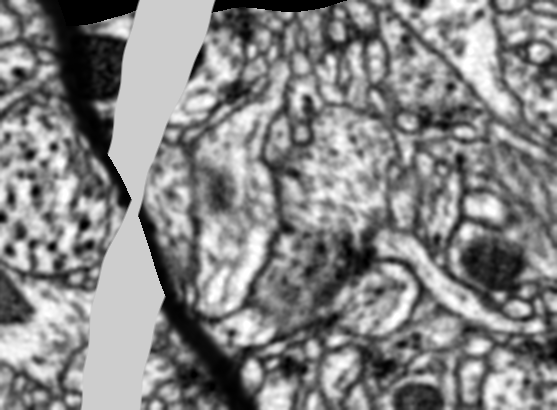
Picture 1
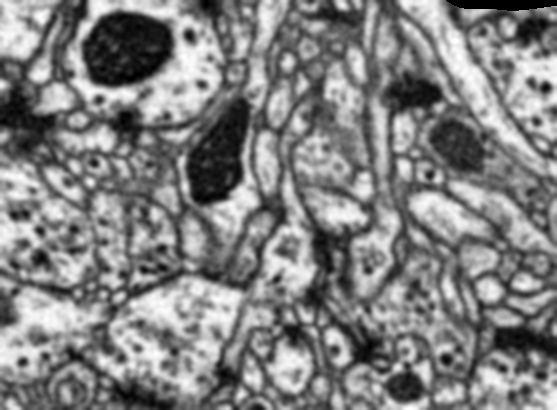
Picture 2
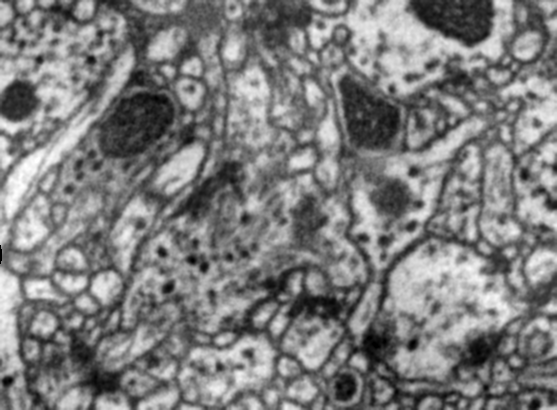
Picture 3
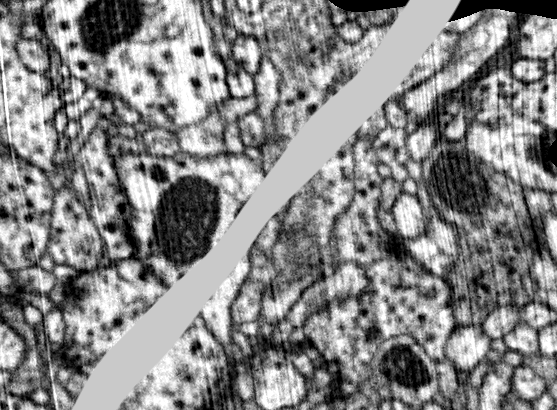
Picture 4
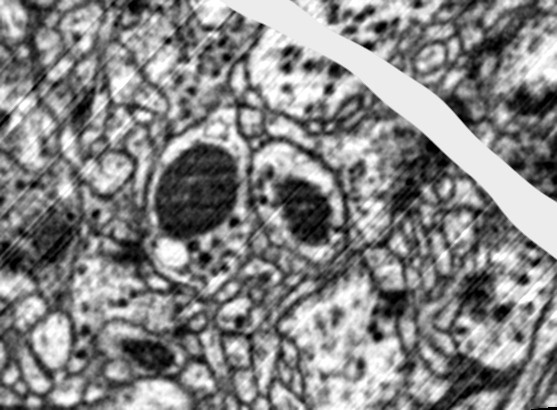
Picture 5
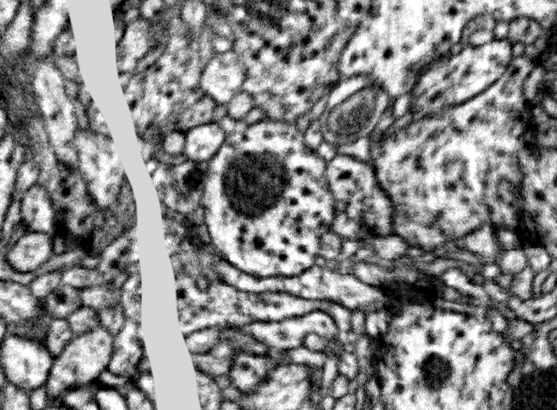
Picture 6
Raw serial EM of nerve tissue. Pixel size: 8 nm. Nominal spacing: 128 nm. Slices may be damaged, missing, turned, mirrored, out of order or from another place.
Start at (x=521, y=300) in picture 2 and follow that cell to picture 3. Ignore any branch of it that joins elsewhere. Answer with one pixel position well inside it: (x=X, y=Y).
(x=39, y=290)

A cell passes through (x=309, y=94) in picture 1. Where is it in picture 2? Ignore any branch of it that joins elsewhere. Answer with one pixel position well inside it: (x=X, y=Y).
(x=279, y=105)

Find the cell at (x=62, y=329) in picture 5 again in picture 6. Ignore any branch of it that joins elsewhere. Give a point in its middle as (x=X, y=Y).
(x=84, y=358)

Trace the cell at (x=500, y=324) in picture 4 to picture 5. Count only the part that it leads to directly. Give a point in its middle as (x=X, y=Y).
(x=27, y=310)

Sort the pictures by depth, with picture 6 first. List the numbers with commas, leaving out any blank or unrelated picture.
6, 5, 4, 3, 2, 1

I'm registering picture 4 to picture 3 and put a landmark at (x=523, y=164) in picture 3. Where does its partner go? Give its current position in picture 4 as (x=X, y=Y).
(x=47, y=180)

